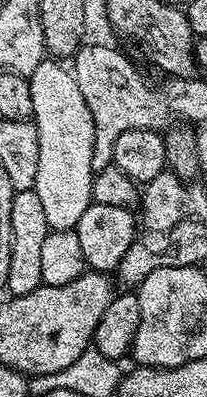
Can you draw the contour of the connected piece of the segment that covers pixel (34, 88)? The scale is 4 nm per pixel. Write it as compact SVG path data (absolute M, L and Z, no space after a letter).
M43 61L34 69L28 84L30 98L34 100L32 119L38 129L38 177L34 190L38 201L42 201L49 228L53 231L70 231L76 228L78 217L82 217L82 213L86 213L86 209L93 203L92 162L97 158L94 153L94 117L90 117L90 109L82 97L82 89L78 89L75 75L63 62Z

